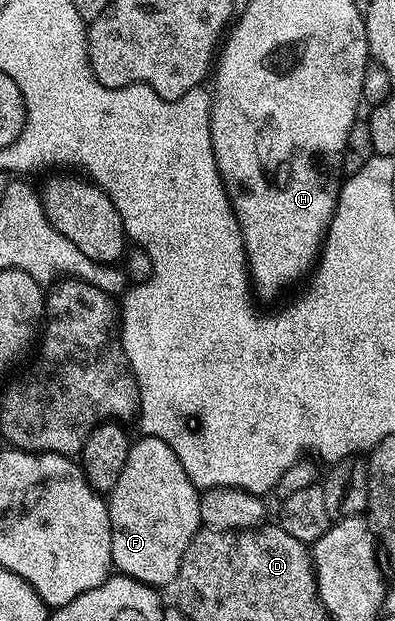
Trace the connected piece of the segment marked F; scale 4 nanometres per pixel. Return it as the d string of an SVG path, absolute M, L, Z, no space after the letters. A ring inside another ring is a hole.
M142 435L129 445L119 482L107 493L111 518L111 558L120 575L150 586L172 585L183 554L202 527L201 492L187 478L175 450L154 436Z

